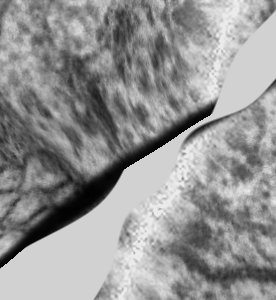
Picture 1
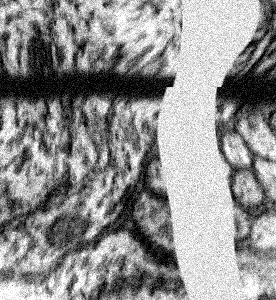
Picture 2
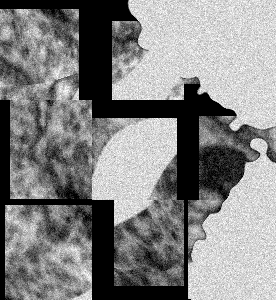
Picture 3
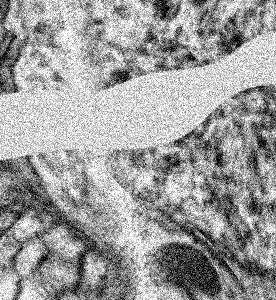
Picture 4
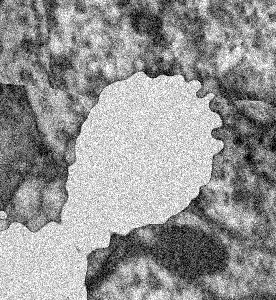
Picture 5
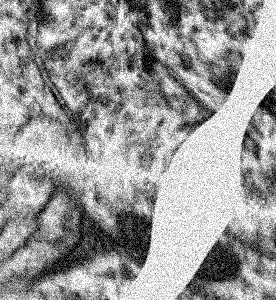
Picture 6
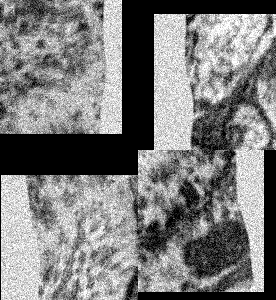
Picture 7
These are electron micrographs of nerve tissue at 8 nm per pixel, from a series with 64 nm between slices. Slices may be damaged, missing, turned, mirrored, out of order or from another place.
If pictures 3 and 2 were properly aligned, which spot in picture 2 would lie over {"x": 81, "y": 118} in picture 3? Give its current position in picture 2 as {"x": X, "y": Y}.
{"x": 135, "y": 68}

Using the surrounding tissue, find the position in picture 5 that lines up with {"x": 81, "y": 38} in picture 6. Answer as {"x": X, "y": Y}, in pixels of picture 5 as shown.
{"x": 82, "y": 53}

